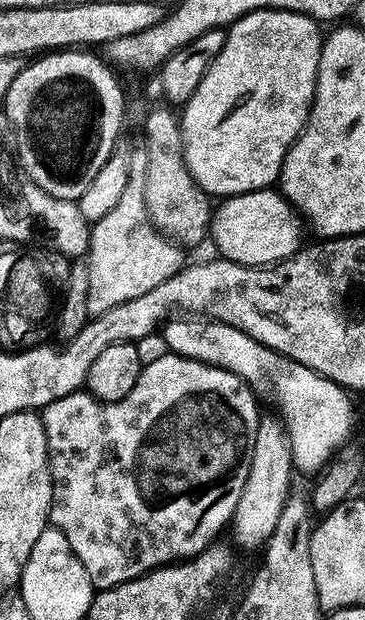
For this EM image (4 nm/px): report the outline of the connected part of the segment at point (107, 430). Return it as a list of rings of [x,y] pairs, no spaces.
[[[173,353],[164,356],[156,365],[143,367],[140,381],[136,381],[136,389],[124,397],[124,401],[105,403],[89,393],[79,393],[64,397],[64,401],[56,401],[41,412],[42,420],[48,433],[50,446],[50,472],[54,478],[54,510],[53,526],[72,545],[74,556],[88,569],[88,577],[98,591],[116,589],[120,585],[128,585],[161,567],[169,567],[184,563],[203,555],[209,547],[219,542],[222,530],[229,528],[234,522],[234,514],[240,505],[240,497],[244,497],[244,485],[248,485],[248,477],[252,473],[252,457],[256,449],[258,436],[259,396],[240,377],[236,377],[223,367],[213,367],[211,363],[201,363],[185,359]]]

